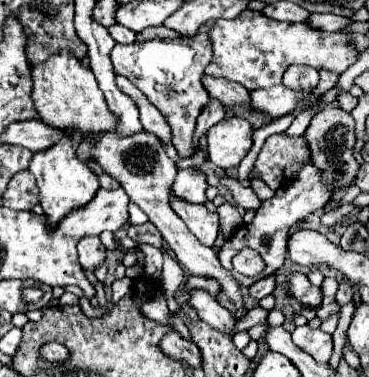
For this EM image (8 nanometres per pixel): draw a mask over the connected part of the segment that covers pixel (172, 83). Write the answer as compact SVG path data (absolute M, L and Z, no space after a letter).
M213 21L205 23L199 29L199 35L193 39L154 39L143 43L118 44L111 49L111 63L117 75L127 77L133 85L137 85L145 97L167 117L167 123L171 125L171 143L179 157L191 157L195 151L193 145L193 133L195 123L201 113L201 109L207 105L207 91L201 83L203 69L209 65L213 53L211 53L211 41L207 31L211 29Z

